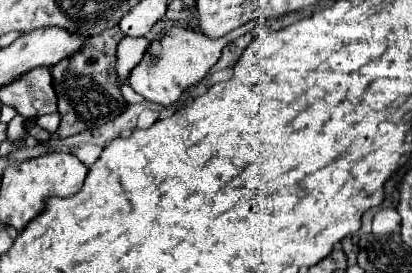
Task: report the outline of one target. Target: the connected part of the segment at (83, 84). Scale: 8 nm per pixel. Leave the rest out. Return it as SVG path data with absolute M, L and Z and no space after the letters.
M114 26L98 36L90 36L80 54L60 60L52 66L54 90L58 94L58 112L62 114L58 138L68 138L78 132L102 126L126 110L126 100L120 92L120 78L116 72L116 48L126 34Z

